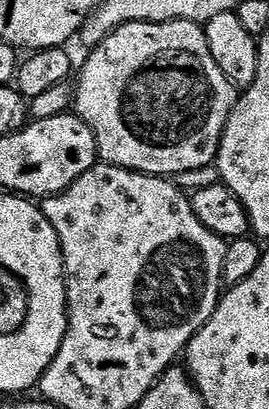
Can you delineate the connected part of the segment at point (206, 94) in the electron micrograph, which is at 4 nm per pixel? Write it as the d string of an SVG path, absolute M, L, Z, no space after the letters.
M170 19L164 23L126 23L121 25L105 41L101 41L95 47L90 48L87 60L83 68L78 68L79 84L76 82L73 87L73 111L79 116L89 129L93 129L95 144L99 150L98 158L104 163L110 163L112 167L124 167L130 171L140 171L143 175L157 175L160 177L172 177L179 173L186 173L189 170L201 169L203 166L214 164L219 157L219 146L223 130L227 124L227 118L235 107L237 92L229 81L225 81L225 73L217 69L217 61L213 61L213 53L209 53L209 41L205 37L203 27L198 23Z

